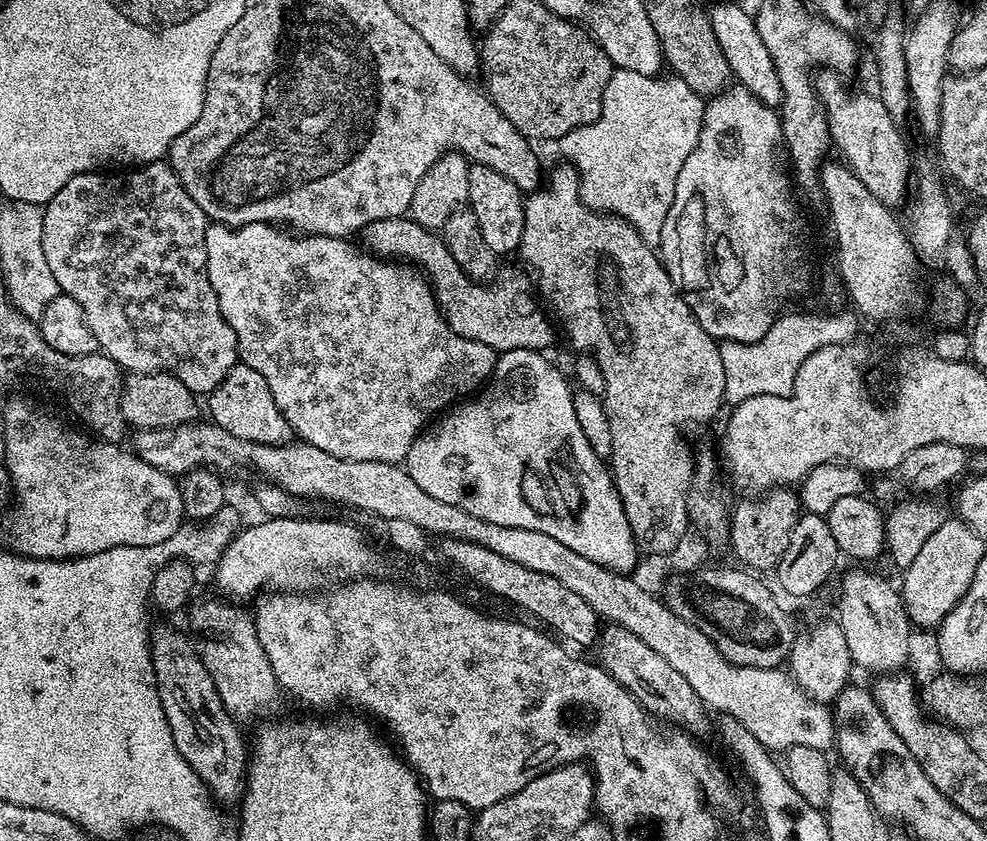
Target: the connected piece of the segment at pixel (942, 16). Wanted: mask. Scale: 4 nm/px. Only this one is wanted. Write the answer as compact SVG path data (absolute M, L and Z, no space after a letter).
M933 7L927 13L928 17L917 26L916 32L908 32L904 41L904 57L906 58L906 74L908 75L908 93L912 95L912 112L914 120L916 116L916 124L932 138L940 135L940 103L942 102L942 94L946 83L946 75L949 71L948 55L950 54L950 42L956 37L956 29L958 27L958 19L956 20L956 12L952 8L936 8Z

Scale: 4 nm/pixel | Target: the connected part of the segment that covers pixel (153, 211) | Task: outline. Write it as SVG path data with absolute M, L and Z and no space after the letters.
M153 162L145 164L135 169L137 172L124 172L128 170L116 170L111 176L108 170L97 170L94 172L83 172L74 178L70 178L66 182L66 186L62 186L62 190L58 190L58 194L54 194L54 198L50 198L47 204L43 205L44 209L44 225L42 226L42 238L44 239L44 253L46 254L46 263L50 265L50 274L54 274L54 282L58 282L61 293L70 298L74 298L74 302L78 302L78 306L82 306L82 314L86 314L86 322L90 326L90 330L94 330L94 338L98 338L98 349L103 355L109 356L115 364L120 365L121 369L128 374L139 374L141 372L169 372L174 378L178 378L186 385L188 389L197 394L207 394L215 390L220 383L226 378L226 374L238 363L238 353L236 351L236 335L234 330L230 330L230 322L226 322L226 318L222 318L222 310L218 298L214 294L214 286L210 286L210 278L208 277L208 267L206 266L206 230L209 226L209 219L205 216L202 206L198 206L198 202L194 202L194 198L190 198L190 194L186 194L186 190L182 186L182 182L177 178L176 171L172 169L171 164L167 162Z

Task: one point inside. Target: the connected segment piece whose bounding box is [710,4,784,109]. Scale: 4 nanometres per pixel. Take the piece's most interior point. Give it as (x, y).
(736, 29)

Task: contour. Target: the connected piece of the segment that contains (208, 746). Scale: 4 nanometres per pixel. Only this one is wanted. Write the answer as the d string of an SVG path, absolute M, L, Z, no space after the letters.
M160 624L151 629L150 647L158 698L162 702L170 732L174 734L178 754L186 758L194 774L198 774L207 786L213 801L221 805L239 805L244 798L250 748L247 743L244 745L241 725L222 706L214 678L210 678L206 666L202 666L197 645L191 644L178 629Z

